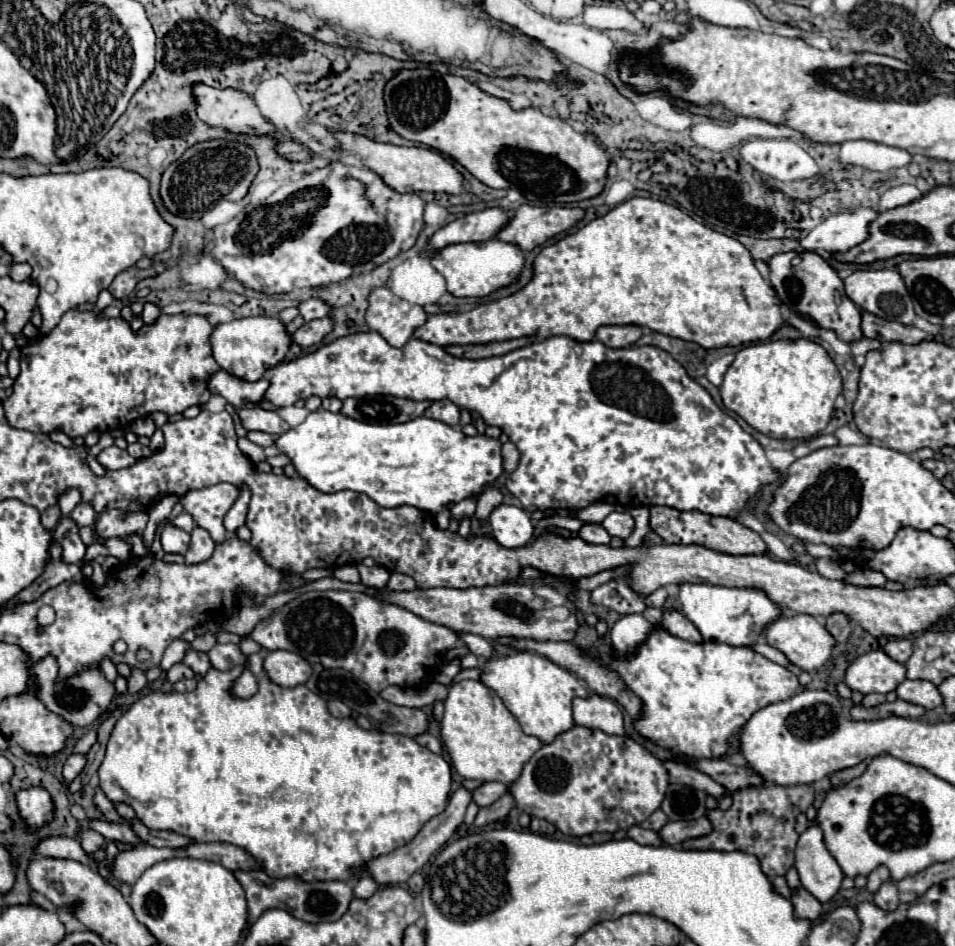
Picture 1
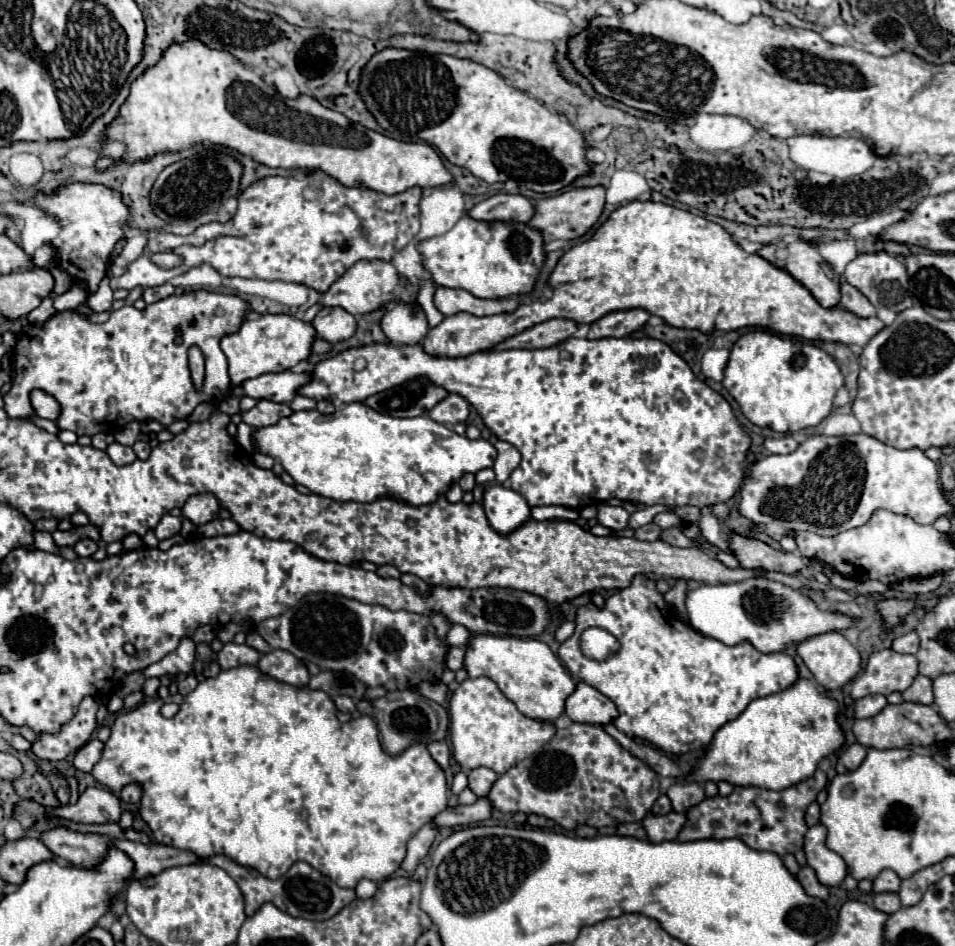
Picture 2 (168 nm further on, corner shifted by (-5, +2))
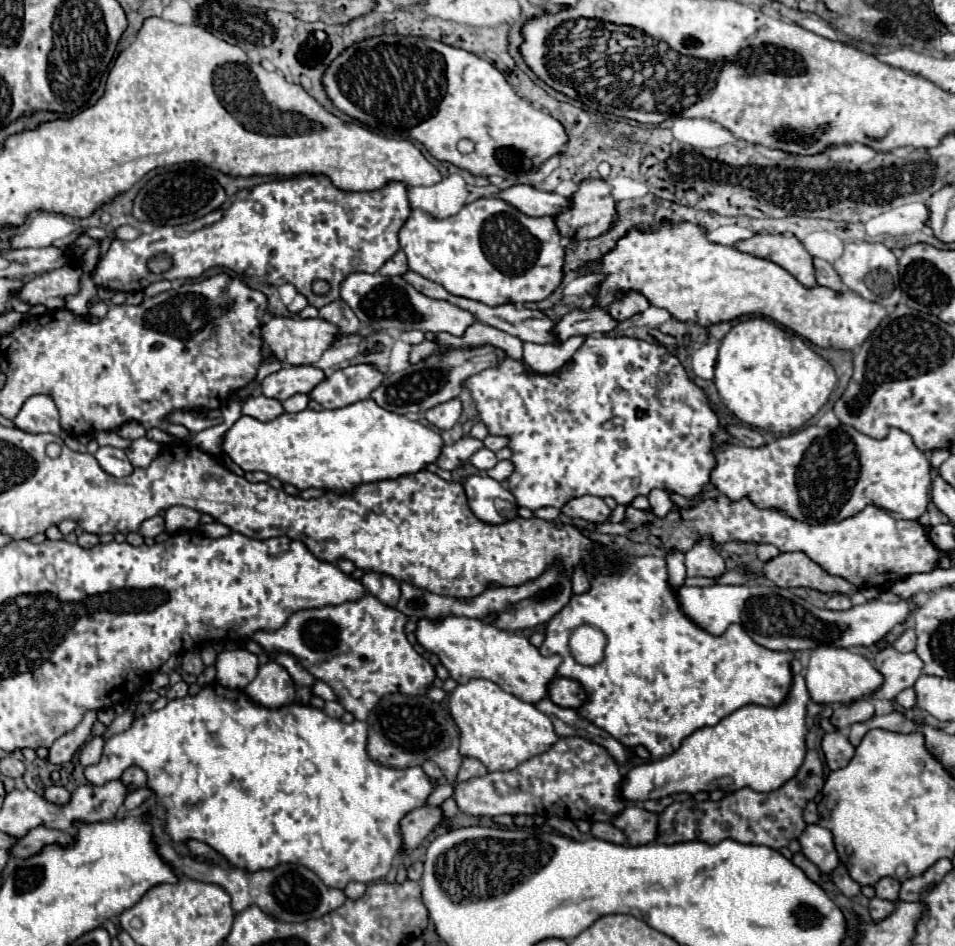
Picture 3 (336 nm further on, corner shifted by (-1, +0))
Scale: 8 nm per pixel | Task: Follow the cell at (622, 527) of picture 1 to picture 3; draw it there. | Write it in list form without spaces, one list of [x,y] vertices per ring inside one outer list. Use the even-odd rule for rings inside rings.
[[[579,496],[579,498],[571,498],[561,508],[561,512],[565,516],[571,516],[571,518],[583,518],[587,522],[603,524],[603,522],[607,522],[607,518],[611,514],[611,508],[603,502],[603,498],[597,498],[597,496]]]

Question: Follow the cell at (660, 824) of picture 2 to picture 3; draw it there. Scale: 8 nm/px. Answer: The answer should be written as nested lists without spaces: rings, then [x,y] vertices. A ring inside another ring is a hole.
[[[629,804],[623,812],[619,812],[613,820],[613,826],[623,830],[629,844],[649,844],[655,840],[657,834],[657,814],[647,812],[635,804]]]

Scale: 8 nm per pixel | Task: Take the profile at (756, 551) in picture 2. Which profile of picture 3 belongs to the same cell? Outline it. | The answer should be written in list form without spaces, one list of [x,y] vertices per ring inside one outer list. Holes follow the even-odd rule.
[[[787,552],[769,560],[763,566],[763,574],[779,588],[813,588],[819,592],[855,594],[857,588],[845,578],[827,574],[819,564],[809,560],[803,552]]]

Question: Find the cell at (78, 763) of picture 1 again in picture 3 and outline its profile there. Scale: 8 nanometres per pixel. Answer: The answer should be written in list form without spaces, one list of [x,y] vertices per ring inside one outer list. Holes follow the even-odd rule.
[[[91,738],[85,744],[85,748],[81,750],[81,756],[79,756],[79,760],[81,760],[83,766],[89,766],[89,764],[97,764],[99,762],[101,752],[103,752],[103,742],[105,742],[103,738]]]

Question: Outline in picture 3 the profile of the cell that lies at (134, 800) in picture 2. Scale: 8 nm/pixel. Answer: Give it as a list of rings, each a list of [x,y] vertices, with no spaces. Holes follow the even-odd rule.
[[[137,766],[127,768],[127,770],[123,772],[121,778],[123,778],[123,782],[127,782],[129,792],[133,792],[133,790],[137,790],[137,788],[141,788],[141,786],[147,784],[147,776],[145,776],[145,772],[143,772],[141,768],[137,768]]]

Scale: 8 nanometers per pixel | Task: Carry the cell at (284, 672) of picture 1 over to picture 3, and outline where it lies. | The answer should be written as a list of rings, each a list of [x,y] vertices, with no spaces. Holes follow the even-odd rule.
[[[265,662],[259,666],[255,680],[245,688],[245,694],[263,708],[281,708],[295,702],[295,684],[283,666]]]

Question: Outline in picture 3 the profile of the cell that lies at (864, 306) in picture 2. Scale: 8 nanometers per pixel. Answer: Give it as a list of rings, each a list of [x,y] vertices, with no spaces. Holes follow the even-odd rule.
[[[813,258],[813,266],[815,266],[815,278],[817,278],[817,284],[821,286],[827,286],[827,288],[833,288],[833,290],[841,290],[841,278],[839,274],[833,270],[833,266],[823,260],[823,258]]]

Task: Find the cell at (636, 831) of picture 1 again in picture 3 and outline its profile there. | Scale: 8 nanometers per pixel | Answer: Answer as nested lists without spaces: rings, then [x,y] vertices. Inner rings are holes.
[[[593,822],[591,824],[591,834],[595,838],[603,838],[607,842],[615,842],[615,844],[627,844],[623,832],[619,828],[615,828],[611,822]]]

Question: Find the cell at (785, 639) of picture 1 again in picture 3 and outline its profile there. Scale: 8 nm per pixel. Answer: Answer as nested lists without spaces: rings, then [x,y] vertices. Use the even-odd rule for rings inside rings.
[[[819,646],[811,652],[809,664],[805,668],[805,680],[809,696],[817,704],[851,704],[873,694],[883,684],[883,676],[865,656],[833,646]]]

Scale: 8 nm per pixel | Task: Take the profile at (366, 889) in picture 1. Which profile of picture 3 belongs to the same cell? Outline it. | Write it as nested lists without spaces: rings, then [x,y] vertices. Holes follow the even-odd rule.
[[[349,882],[343,892],[345,892],[347,898],[355,900],[355,898],[361,898],[361,896],[363,896],[363,890],[365,890],[365,888],[367,888],[367,884],[363,884],[363,882]]]

